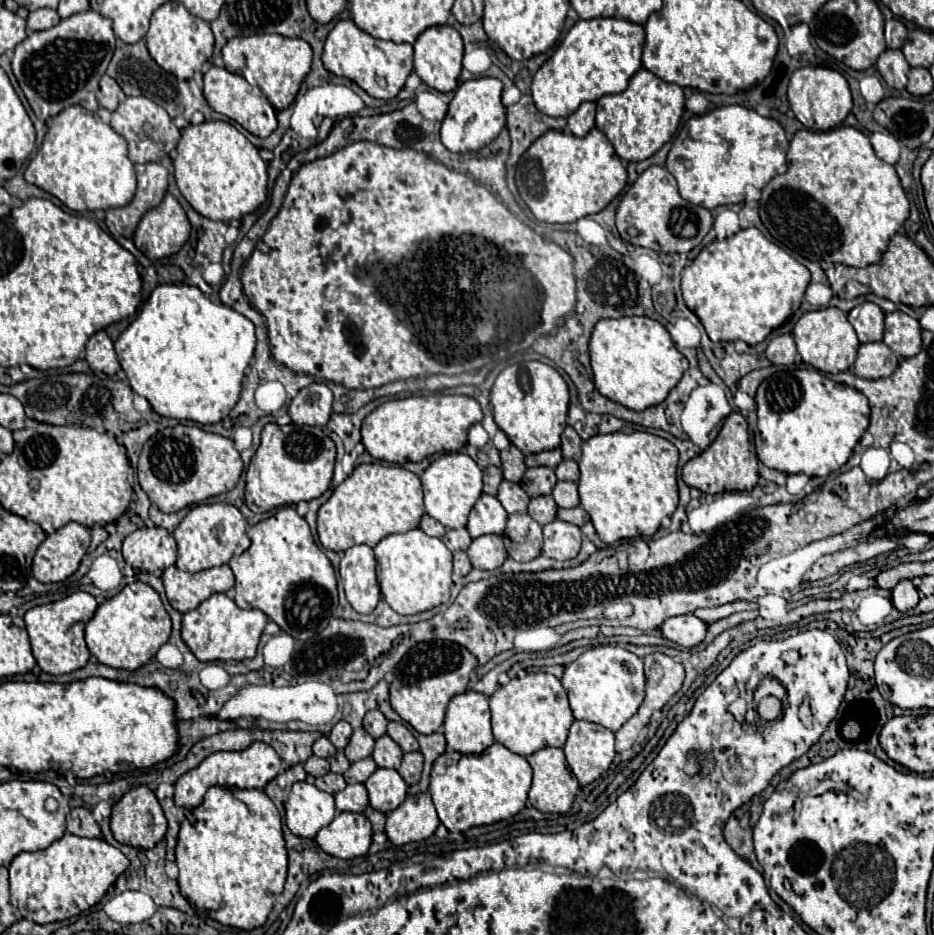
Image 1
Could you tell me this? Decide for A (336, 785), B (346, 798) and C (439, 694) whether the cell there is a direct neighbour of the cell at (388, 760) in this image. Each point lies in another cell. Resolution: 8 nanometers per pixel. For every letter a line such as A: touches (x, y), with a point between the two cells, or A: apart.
A: apart
B: apart
C: apart

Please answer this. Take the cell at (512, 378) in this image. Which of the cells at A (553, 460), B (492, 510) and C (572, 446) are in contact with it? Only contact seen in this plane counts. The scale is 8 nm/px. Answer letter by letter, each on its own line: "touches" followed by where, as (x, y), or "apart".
A: touches (547, 449)
B: apart
C: touches (561, 434)

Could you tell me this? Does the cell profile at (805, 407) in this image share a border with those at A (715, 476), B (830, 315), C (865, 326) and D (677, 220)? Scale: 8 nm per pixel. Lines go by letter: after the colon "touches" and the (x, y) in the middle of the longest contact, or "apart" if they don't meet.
A: touches (753, 447)
B: touches (815, 369)
C: apart
D: apart

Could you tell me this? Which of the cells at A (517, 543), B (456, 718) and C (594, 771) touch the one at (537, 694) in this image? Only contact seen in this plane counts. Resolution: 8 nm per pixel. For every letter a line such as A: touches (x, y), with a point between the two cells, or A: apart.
A: apart
B: touches (490, 719)
C: touches (567, 733)

